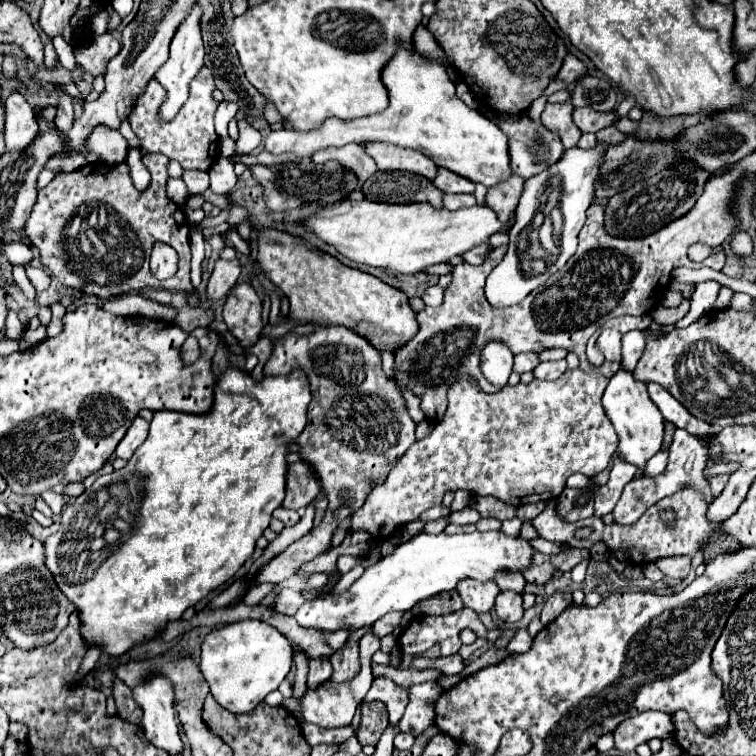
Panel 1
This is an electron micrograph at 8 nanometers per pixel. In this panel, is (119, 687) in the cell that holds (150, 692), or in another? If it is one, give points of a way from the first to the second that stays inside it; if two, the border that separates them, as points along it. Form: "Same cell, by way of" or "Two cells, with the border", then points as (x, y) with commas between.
Two cells, with the border (132, 689), (133, 699), (141, 706), (143, 712), (143, 718), (140, 726)

